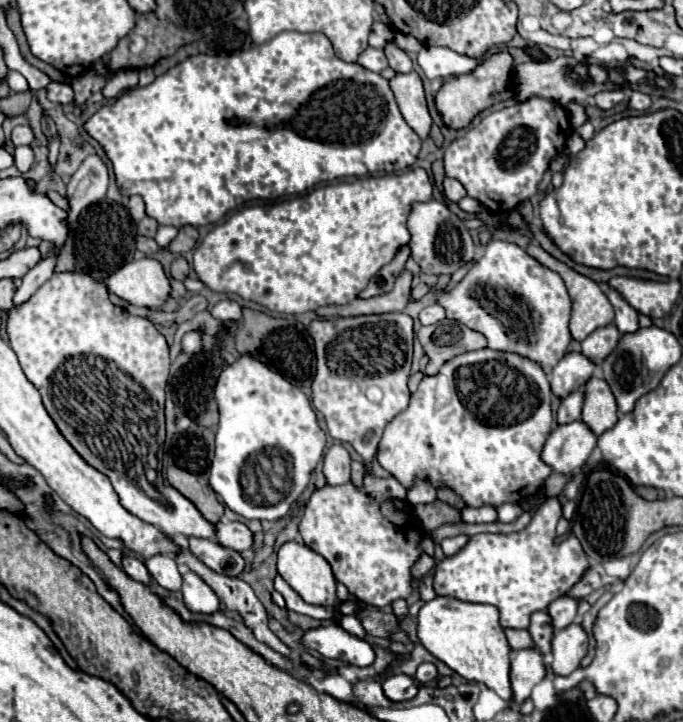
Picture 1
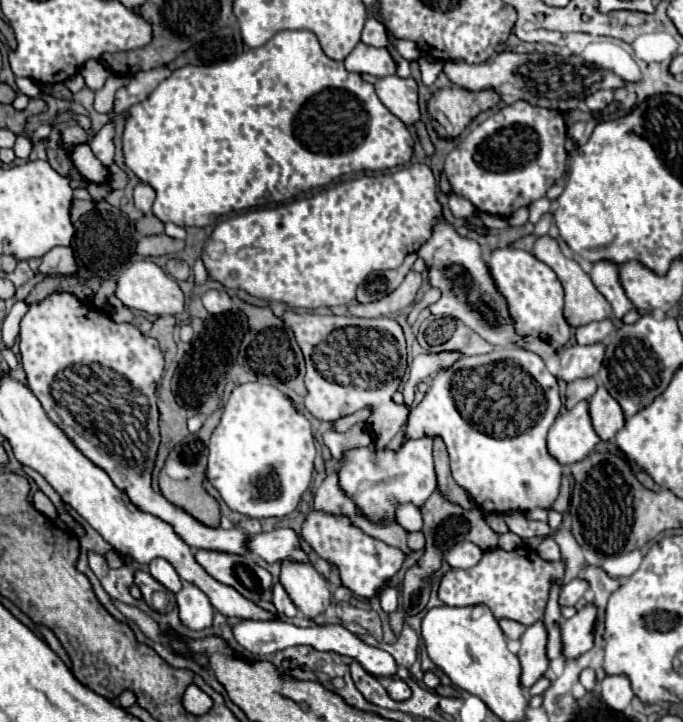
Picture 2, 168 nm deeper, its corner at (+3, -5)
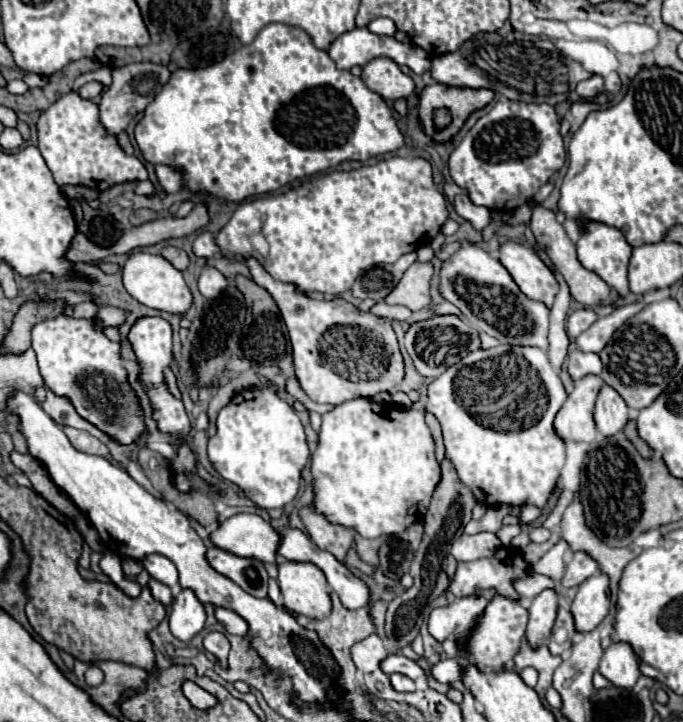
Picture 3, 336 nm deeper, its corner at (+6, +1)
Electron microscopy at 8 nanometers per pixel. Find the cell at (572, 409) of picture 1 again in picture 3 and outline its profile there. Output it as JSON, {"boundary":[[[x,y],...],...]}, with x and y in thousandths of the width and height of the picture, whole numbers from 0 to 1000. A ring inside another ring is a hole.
{"boundary":[[[840,483],[835,492],[832,492],[832,514],[835,514],[835,522],[843,528],[855,519],[878,519],[881,517],[881,500],[876,494],[876,489],[852,489],[849,483]]]}

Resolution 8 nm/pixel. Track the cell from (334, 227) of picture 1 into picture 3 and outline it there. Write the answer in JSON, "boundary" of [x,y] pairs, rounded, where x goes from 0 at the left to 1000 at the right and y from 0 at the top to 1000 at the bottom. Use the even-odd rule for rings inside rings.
{"boundary":[[[574,217],[559,220],[551,229],[469,242],[457,251],[448,251],[439,262],[360,278],[325,314],[316,337],[322,339],[325,350],[340,350],[360,359],[372,350],[366,325],[384,323],[395,345],[392,353],[381,359],[381,364],[401,386],[430,392],[445,406],[469,403],[495,411],[515,398],[527,375],[539,373],[542,367],[577,364],[592,350],[609,348],[618,337],[627,337],[638,323],[644,323],[653,303],[653,276],[633,251],[630,226],[618,217]]]}

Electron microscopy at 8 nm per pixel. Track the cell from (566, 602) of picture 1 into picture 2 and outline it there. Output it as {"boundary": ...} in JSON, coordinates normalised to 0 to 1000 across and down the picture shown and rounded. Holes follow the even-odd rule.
{"boundary":[[[839,802],[836,807],[821,813],[821,819],[818,819],[818,838],[821,841],[842,841],[842,835],[854,827],[857,819],[859,819],[859,805]]]}

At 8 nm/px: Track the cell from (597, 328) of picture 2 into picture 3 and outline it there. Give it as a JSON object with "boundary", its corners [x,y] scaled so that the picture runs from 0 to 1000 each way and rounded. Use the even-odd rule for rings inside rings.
{"boundary":[[[852,425],[852,428],[843,428],[832,436],[832,445],[829,445],[829,461],[835,470],[843,470],[852,458],[858,458],[870,445],[876,442],[876,436],[864,428],[864,425]]]}

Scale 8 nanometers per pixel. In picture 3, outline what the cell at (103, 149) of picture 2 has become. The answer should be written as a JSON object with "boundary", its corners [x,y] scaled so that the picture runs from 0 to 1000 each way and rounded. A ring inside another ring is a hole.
{"boundary":[[[193,87],[182,93],[167,93],[164,118],[149,129],[149,140],[146,140],[146,168],[155,176],[155,181],[164,187],[182,181],[202,157],[211,157],[214,145],[225,140],[225,134],[237,126],[246,109],[249,109],[246,93],[228,87]]]}

